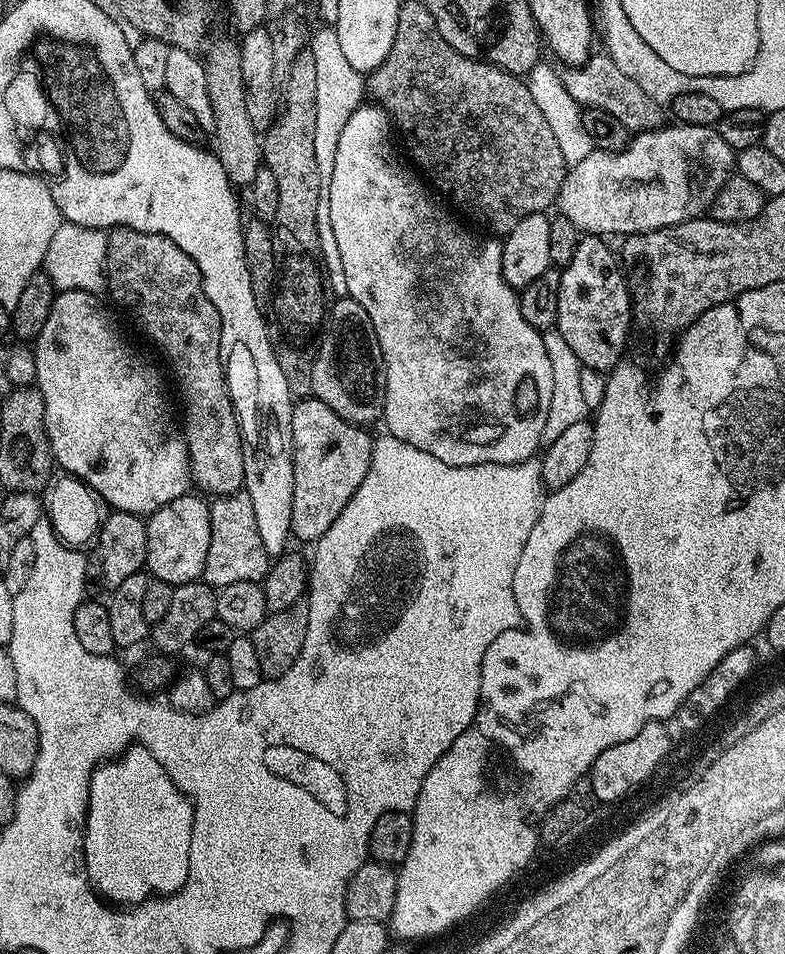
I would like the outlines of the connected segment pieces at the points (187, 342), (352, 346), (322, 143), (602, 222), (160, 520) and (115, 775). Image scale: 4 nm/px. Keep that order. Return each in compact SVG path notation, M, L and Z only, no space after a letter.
M114 228L108 232L108 287L107 291L112 292L112 296L122 303L128 304L128 308L132 311L132 316L136 319L136 324L160 347L162 355L168 359L168 364L172 367L174 375L180 379L180 396L184 399L184 424L182 423L182 435L185 444L188 446L188 465L192 471L192 484L195 485L201 493L207 494L209 497L228 496L231 492L238 492L244 486L244 443L240 437L240 422L236 419L236 412L232 408L232 399L228 393L228 383L224 381L224 358L220 355L220 335L222 334L222 322L218 310L214 306L214 302L210 302L210 298L204 289L204 279L198 270L198 266L194 262L194 258L190 258L190 254L186 254L186 250L182 250L170 238L159 236L158 234L150 234L149 232L139 232L133 228Z
M343 299L332 304L330 326L320 337L316 361L312 363L311 395L326 402L342 419L372 426L384 415L384 359L370 314L356 300Z
M320 26L310 36L310 55L314 58L314 71L318 74L318 91L316 91L316 121L314 121L314 159L318 161L321 177L326 178L334 170L334 154L338 154L338 138L350 119L350 114L358 110L366 100L365 73L354 70L344 55L342 45L338 42L335 27Z
M673 125L637 133L620 152L593 150L582 161L571 165L560 187L559 215L567 218L577 233L601 238L610 234L644 235L703 217L733 173L736 151L715 127Z
M189 494L166 502L166 506L147 517L146 568L152 571L155 579L175 586L195 584L203 577L206 550L210 550L209 507L209 501L203 495Z
M132 744L115 758L98 764L89 775L87 798L88 806L84 819L83 840L84 865L87 867L89 883L103 899L120 906L135 906L155 896L172 895L185 884L185 880L189 874L190 838L193 836L192 803L189 798L176 787L173 780L166 774L165 768L150 754L148 748Z

